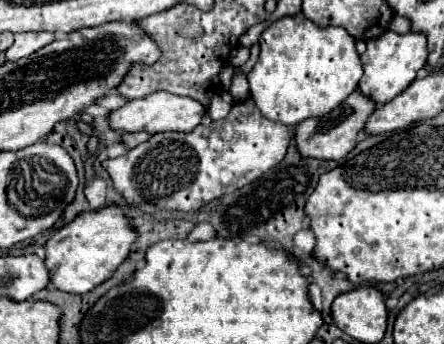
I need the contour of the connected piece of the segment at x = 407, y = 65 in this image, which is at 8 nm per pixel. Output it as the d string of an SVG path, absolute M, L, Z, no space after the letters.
M388 30L382 34L382 38L376 38L374 42L366 42L368 50L360 56L364 64L364 76L358 84L358 90L362 90L366 96L370 96L376 104L390 102L398 94L402 94L412 80L416 80L416 74L420 68L426 66L428 58L428 44L426 34L410 32L410 34L396 34Z

